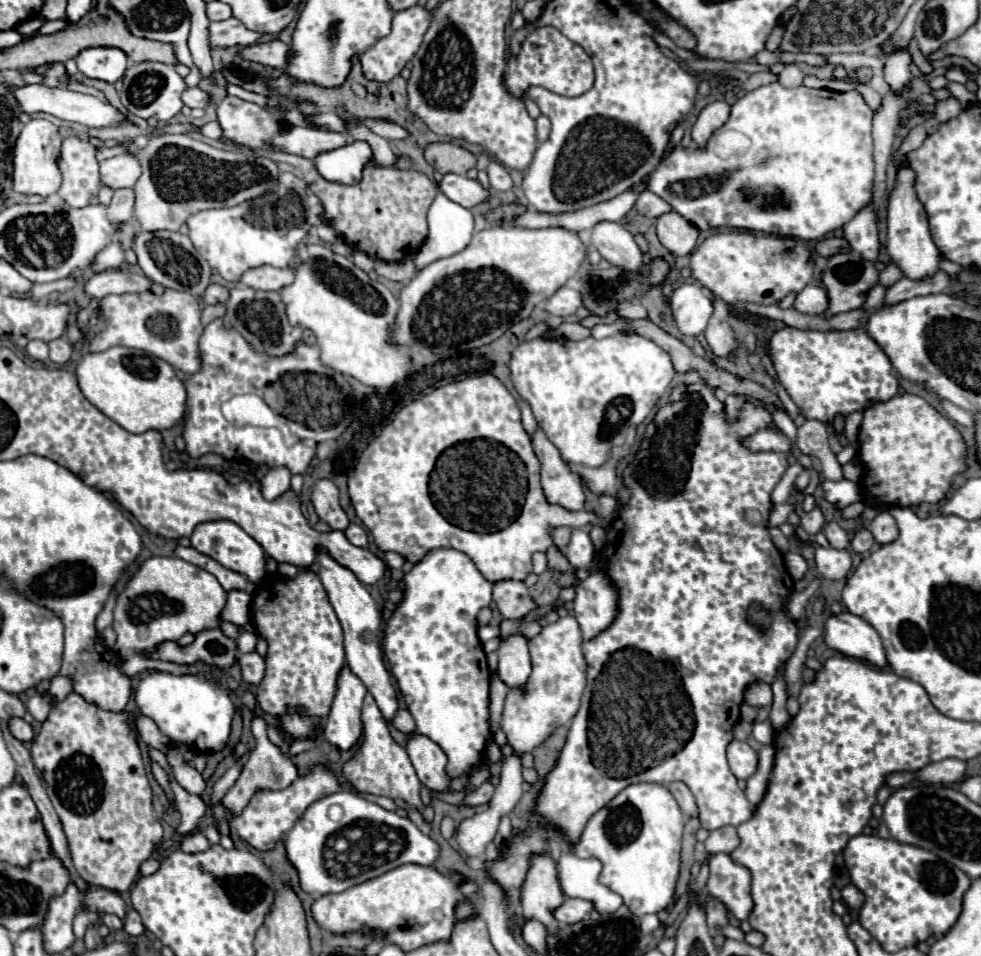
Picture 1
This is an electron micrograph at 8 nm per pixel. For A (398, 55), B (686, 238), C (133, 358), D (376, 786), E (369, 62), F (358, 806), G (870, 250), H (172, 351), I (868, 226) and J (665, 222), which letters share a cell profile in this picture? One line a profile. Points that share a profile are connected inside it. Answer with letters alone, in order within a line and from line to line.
A E
B J
C
D
F
G I
H

